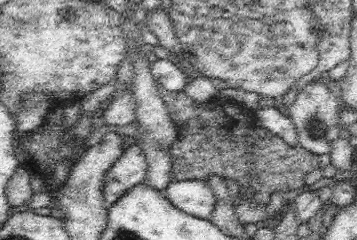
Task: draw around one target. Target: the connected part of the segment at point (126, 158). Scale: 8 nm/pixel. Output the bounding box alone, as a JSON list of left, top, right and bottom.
[103,141,147,206]

